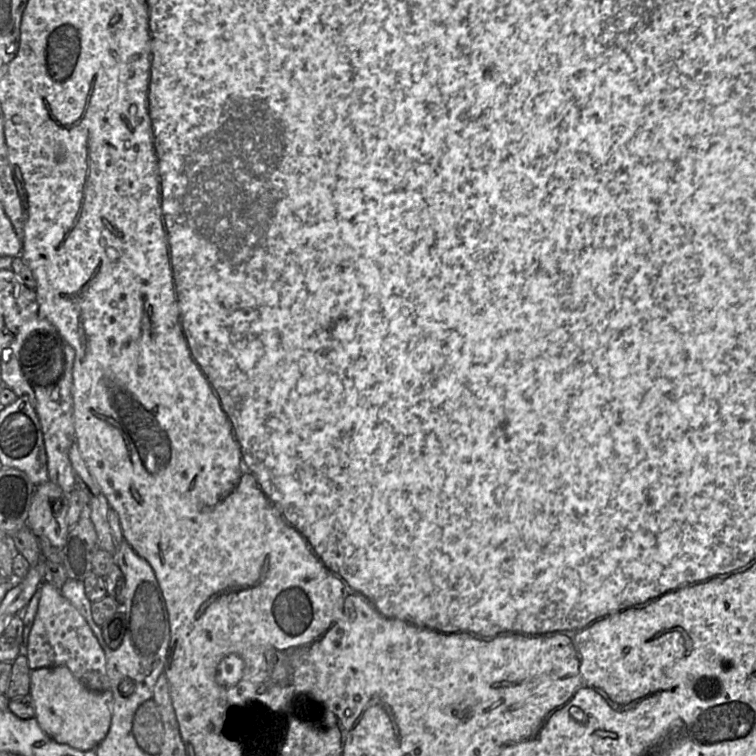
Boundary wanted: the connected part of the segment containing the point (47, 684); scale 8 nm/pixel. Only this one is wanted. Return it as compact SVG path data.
M65 666L44 667L31 672L30 694L40 728L53 740L81 751L95 750L107 736L113 714L111 690L89 689Z

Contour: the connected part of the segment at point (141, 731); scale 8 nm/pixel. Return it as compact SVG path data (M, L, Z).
M153 698L145 701L137 709L133 720L133 734L143 751L151 755L160 753L164 726Z

